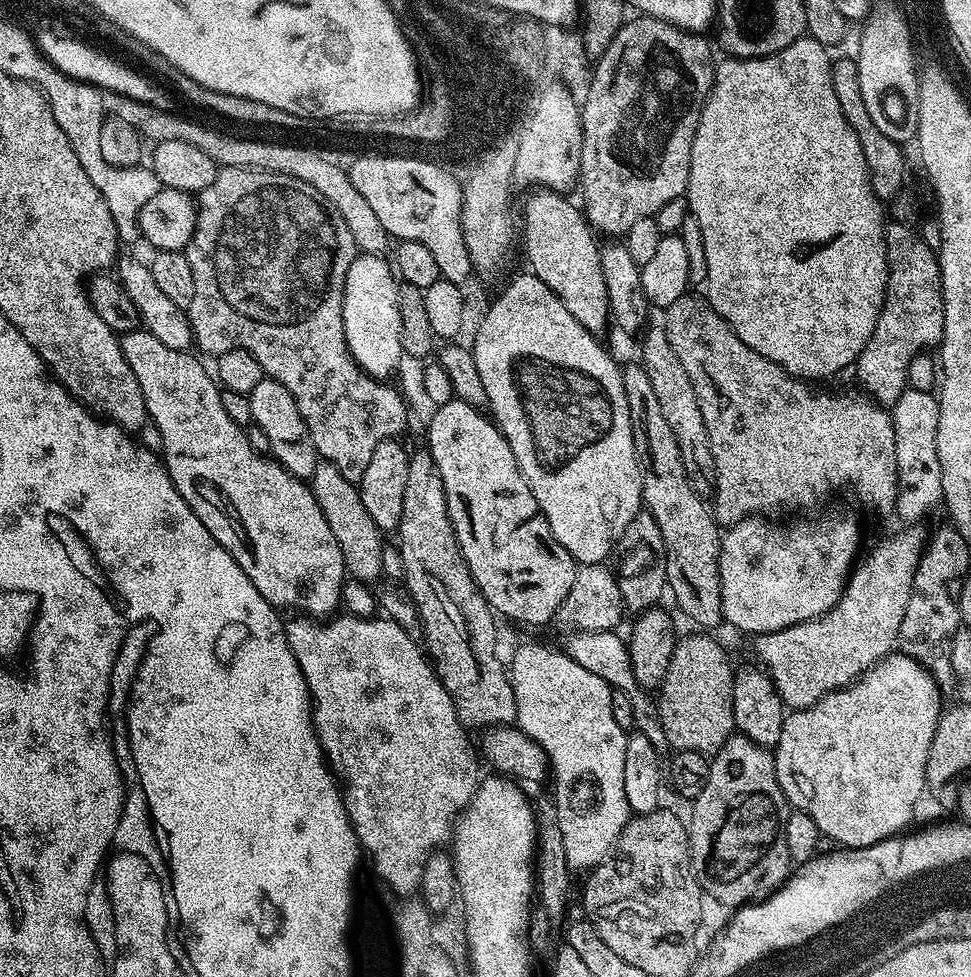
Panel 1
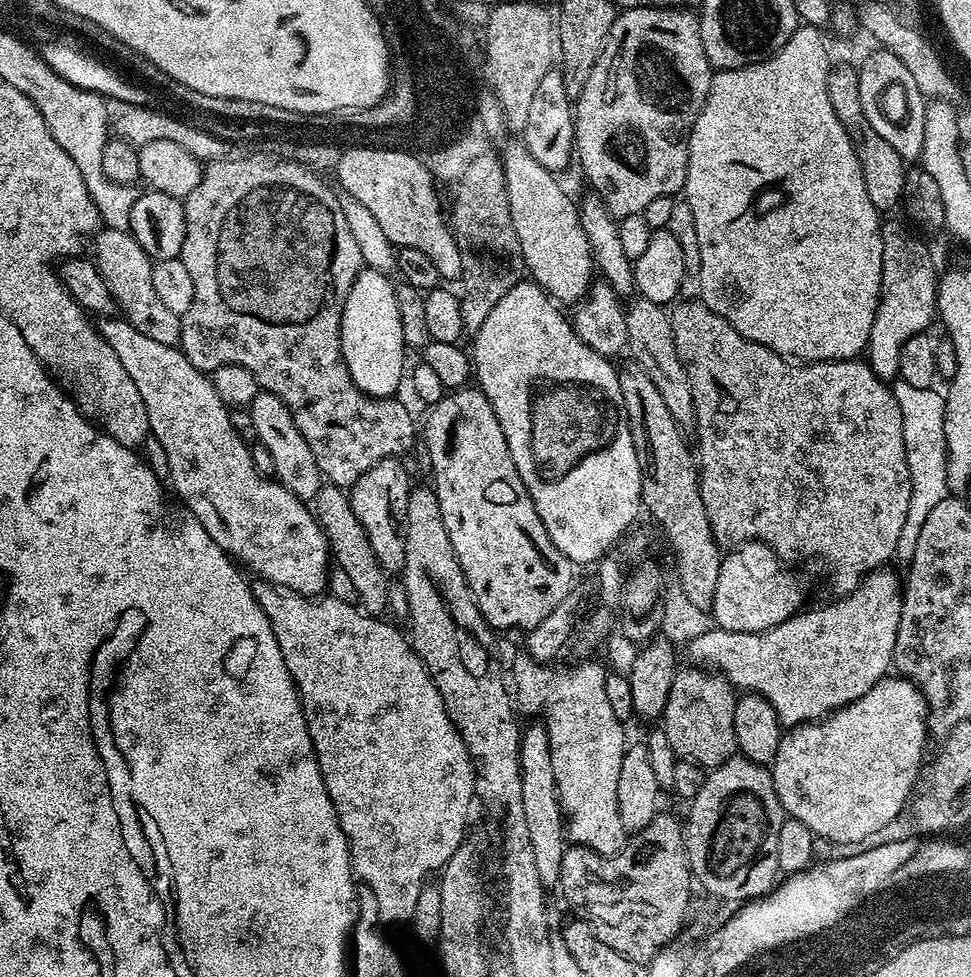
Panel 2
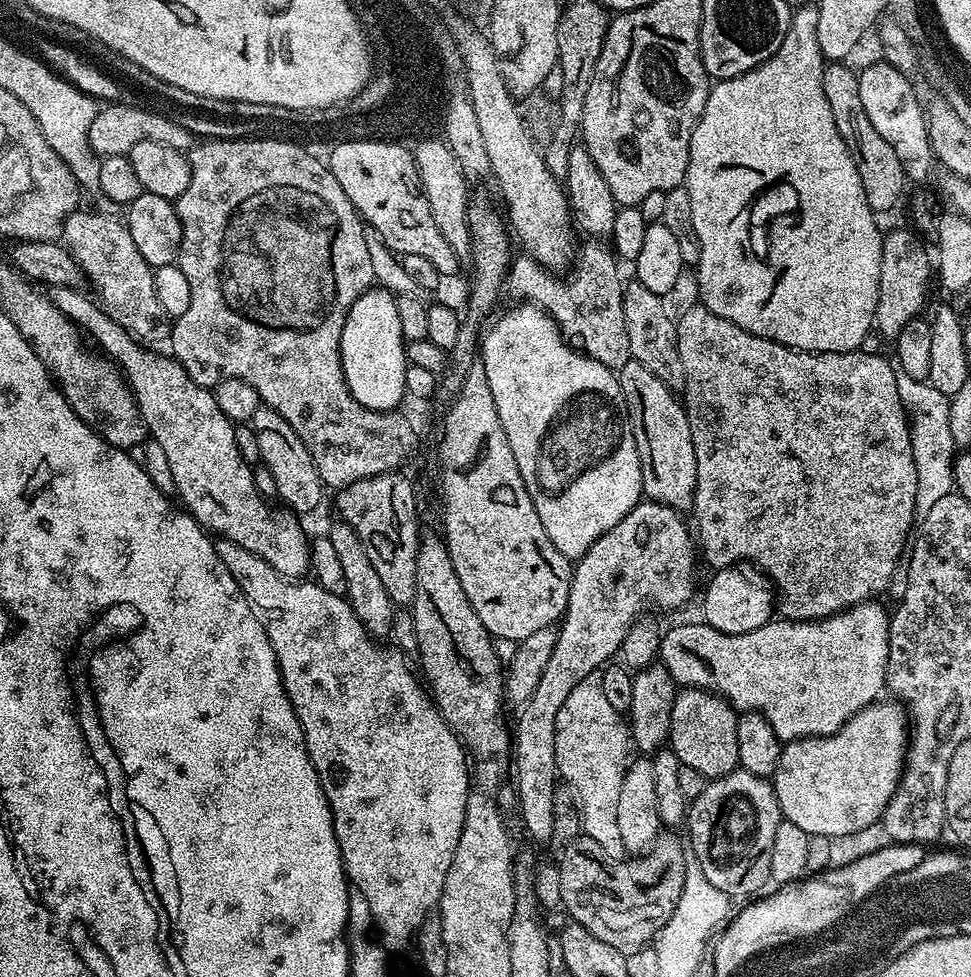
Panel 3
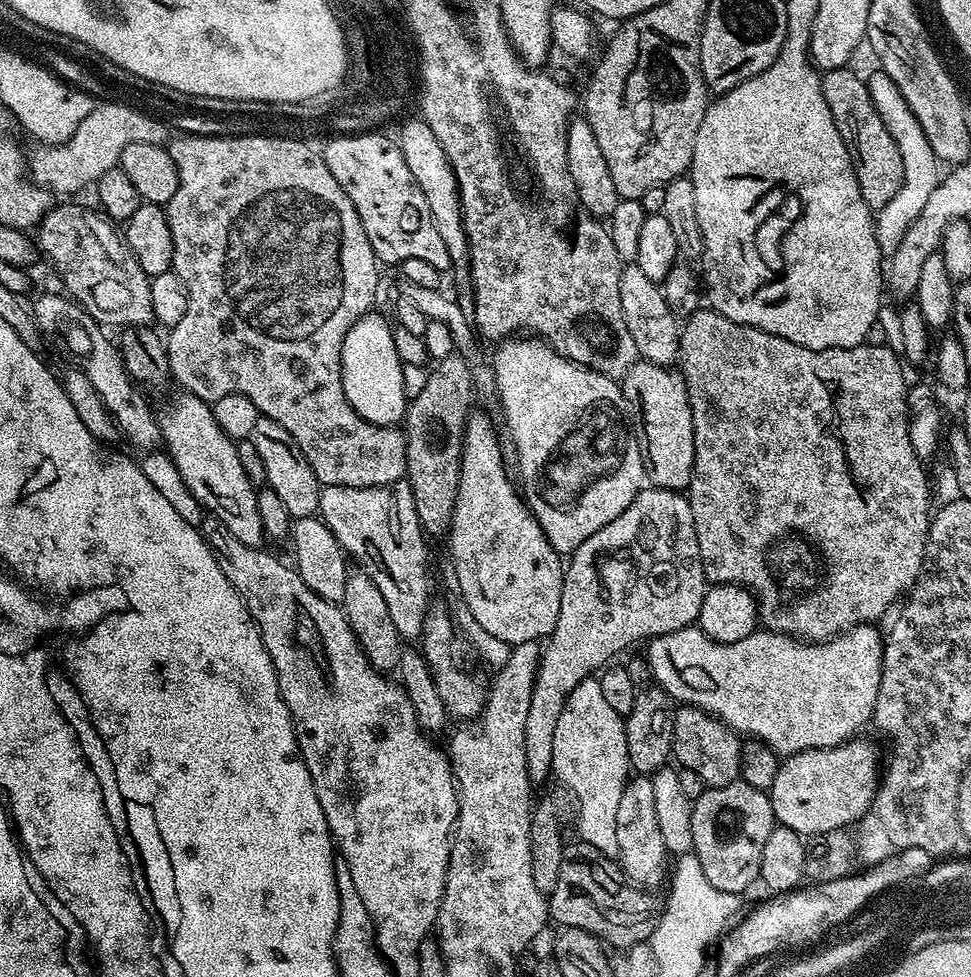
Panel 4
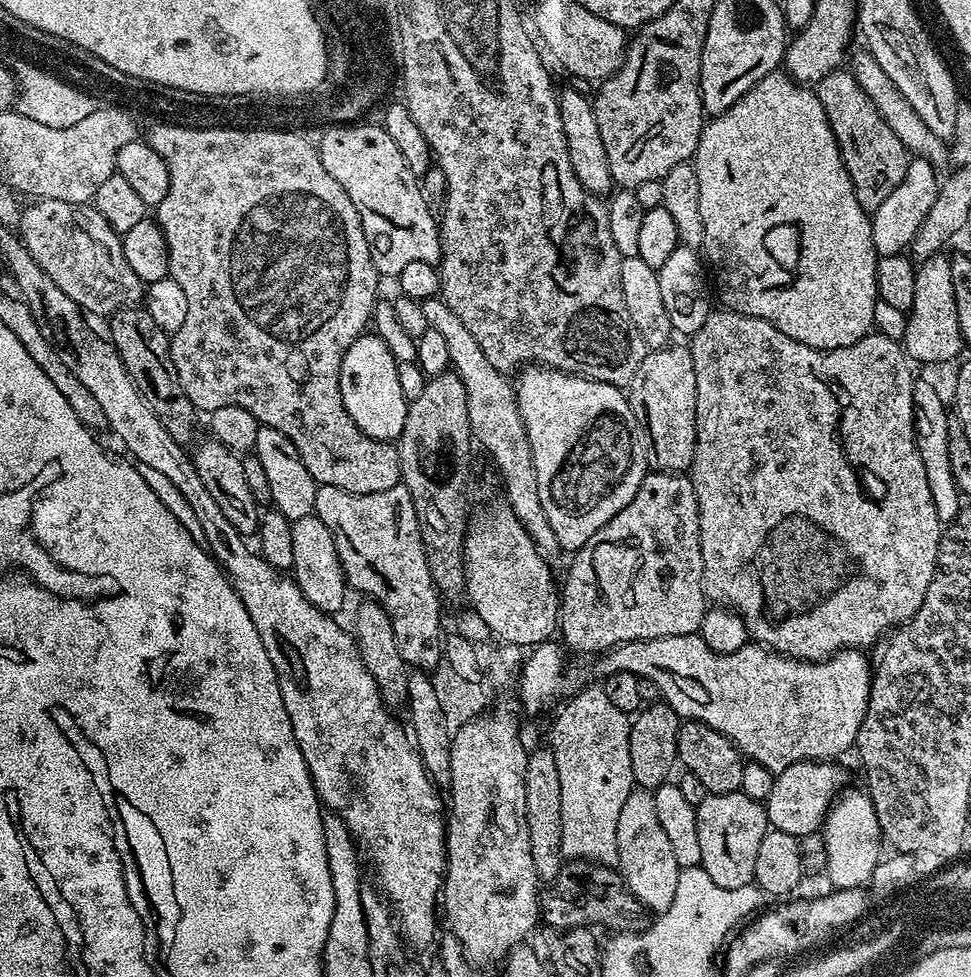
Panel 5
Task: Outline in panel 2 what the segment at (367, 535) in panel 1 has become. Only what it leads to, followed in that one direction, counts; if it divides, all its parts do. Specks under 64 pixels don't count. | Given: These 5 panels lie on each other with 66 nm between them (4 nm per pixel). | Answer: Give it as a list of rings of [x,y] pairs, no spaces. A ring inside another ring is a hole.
[[[325,483],[316,495],[314,515],[324,532],[324,537],[328,540],[328,551],[335,567],[341,568],[350,578],[354,590],[358,590],[359,607],[368,614],[383,613],[390,604],[388,598],[390,576],[378,562],[370,546],[370,538],[366,538],[366,530],[362,522],[358,522],[358,514],[354,514],[349,493],[337,484]]]

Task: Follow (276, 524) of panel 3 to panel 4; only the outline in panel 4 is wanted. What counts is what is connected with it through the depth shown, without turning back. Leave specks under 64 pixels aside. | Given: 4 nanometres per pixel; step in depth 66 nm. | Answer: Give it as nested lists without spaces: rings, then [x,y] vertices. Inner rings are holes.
[[[180,390],[177,393],[177,396],[169,404],[158,408],[160,438],[167,455],[171,456],[174,466],[178,466],[178,470],[182,474],[182,482],[207,515],[216,516],[218,522],[222,522],[222,526],[226,526],[226,530],[230,530],[230,534],[234,534],[234,538],[238,538],[238,542],[259,545],[265,539],[265,535],[256,501],[257,489],[252,486],[250,479],[246,478],[246,473],[242,470],[236,449],[237,441],[232,440],[224,433],[222,426],[218,426],[212,413],[212,405],[189,392]]]

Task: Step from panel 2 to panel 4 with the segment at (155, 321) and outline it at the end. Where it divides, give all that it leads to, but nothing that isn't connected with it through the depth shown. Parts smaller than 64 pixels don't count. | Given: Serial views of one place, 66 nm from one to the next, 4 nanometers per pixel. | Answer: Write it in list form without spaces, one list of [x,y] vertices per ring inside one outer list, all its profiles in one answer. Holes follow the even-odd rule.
[[[60,204],[49,207],[44,219],[38,225],[38,248],[50,263],[56,267],[60,280],[64,283],[63,291],[101,326],[120,324],[121,329],[146,328],[155,321],[154,306],[150,306],[150,278],[138,266],[138,258],[130,250],[121,229],[95,207],[83,208],[80,204]]]

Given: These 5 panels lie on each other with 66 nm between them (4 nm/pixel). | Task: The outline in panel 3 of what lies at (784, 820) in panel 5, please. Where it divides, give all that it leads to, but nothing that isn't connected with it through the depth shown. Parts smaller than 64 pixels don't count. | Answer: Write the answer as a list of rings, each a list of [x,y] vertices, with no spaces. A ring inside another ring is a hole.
[[[884,703],[868,705],[851,716],[834,734],[807,736],[801,740],[789,740],[783,745],[774,775],[776,797],[783,819],[794,822],[794,826],[802,826],[809,836],[829,837],[854,834],[879,821],[900,784],[910,743],[910,717],[903,703]]]

